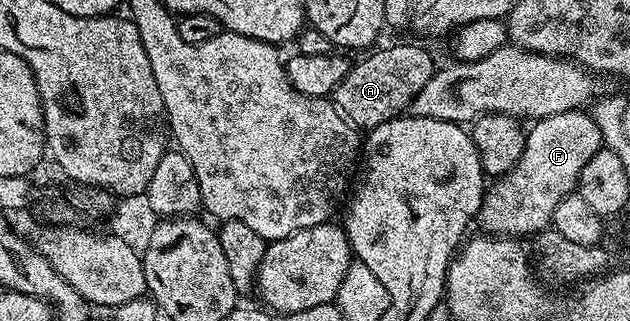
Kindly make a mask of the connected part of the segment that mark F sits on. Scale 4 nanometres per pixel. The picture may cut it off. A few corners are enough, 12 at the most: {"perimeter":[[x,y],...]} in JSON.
{"perimeter":[[580,109],[530,125],[519,163],[484,191],[486,234],[552,222],[603,147]]}

